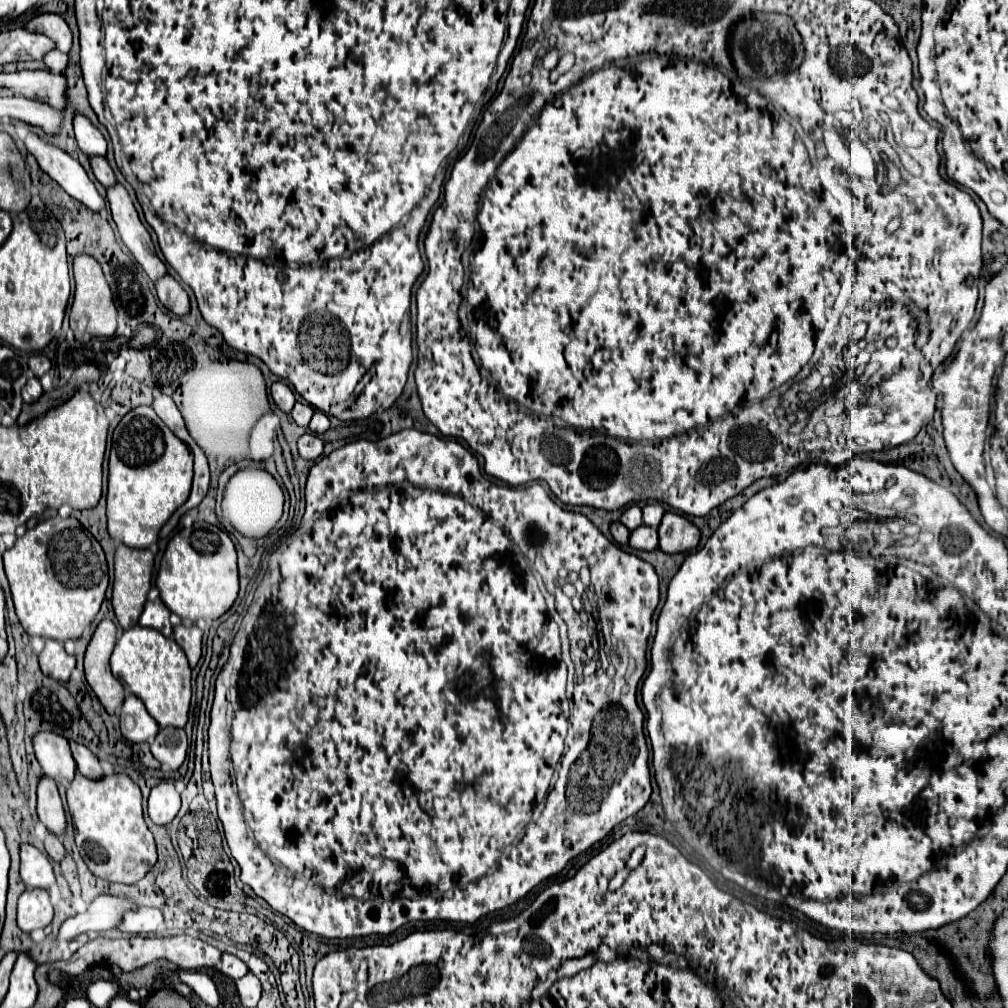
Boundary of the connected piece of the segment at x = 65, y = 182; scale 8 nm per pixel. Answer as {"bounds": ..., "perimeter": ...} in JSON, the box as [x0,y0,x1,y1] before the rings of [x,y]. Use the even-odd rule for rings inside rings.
{"bounds":[26,133,104,211],"perimeter":[[[30,133],[26,141],[28,151],[38,159],[44,173],[48,173],[70,197],[78,199],[92,211],[104,209],[104,199],[96,191],[94,183],[82,169],[82,165],[56,145],[44,143],[38,135]]]}

